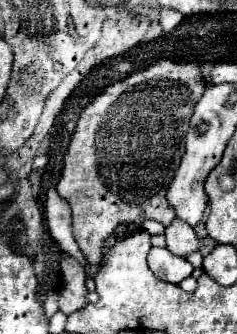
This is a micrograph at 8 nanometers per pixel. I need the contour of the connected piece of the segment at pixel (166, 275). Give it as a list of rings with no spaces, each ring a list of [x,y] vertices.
[[[151,248],[149,268],[159,280],[171,284],[179,284],[181,280],[189,278],[193,272],[193,266],[185,258],[171,254],[167,248]]]

